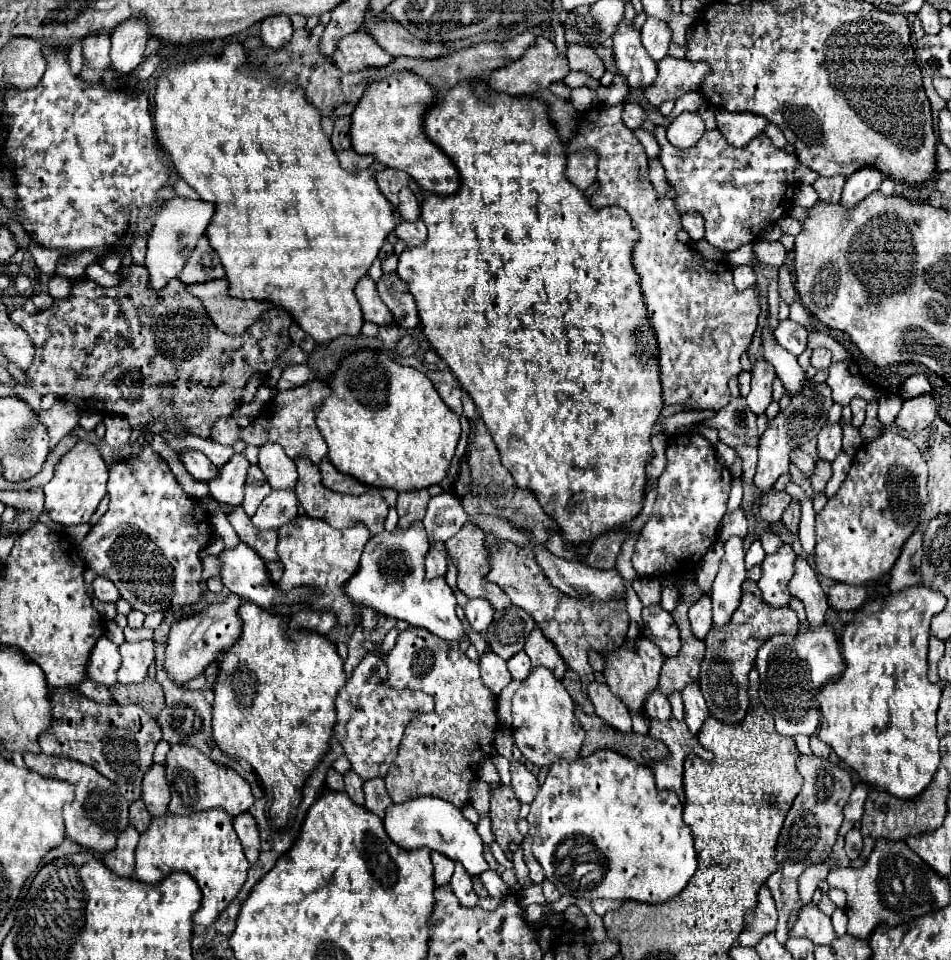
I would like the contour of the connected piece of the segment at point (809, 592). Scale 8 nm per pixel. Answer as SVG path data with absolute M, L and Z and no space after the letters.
M805 558L795 560L795 576L789 584L789 590L795 598L799 598L805 606L807 612L807 622L809 628L819 628L825 624L825 614L829 610L827 604L827 596L813 572L813 568L809 566L809 562Z

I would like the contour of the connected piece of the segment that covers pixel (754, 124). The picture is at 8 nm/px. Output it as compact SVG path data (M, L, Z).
M723 108L715 110L715 120L717 120L719 132L735 148L743 148L749 140L759 136L765 130L765 126L769 124L767 118L761 118L757 114L747 114L747 112L735 114L735 112L729 112Z

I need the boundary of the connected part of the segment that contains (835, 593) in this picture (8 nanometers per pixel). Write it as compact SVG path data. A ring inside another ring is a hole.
M833 584L829 588L829 604L837 612L853 612L863 606L867 598L865 586L849 586L849 584Z

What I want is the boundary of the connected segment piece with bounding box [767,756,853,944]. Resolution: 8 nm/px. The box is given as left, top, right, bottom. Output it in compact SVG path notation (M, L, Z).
M799 756L797 772L803 778L803 788L797 794L797 798L785 818L781 836L779 836L779 844L777 844L779 868L767 880L767 888L771 890L771 896L775 898L777 912L779 912L775 936L779 938L781 944L785 944L785 940L787 940L789 914L803 906L799 892L797 892L797 878L801 876L801 872L805 868L823 862L831 854L831 848L837 840L837 830L843 822L843 806L847 804L847 798L853 790L849 772L845 772L839 766L831 764L829 760L823 760L817 756Z

